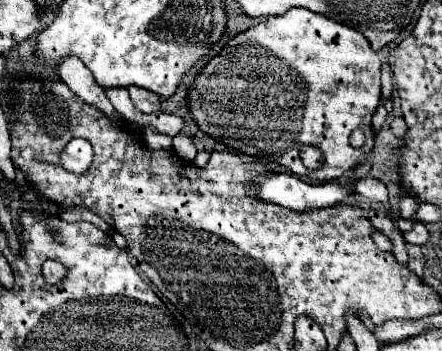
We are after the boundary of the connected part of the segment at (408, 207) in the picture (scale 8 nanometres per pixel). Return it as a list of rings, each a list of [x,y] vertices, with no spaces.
[[[402,194],[402,198],[400,198],[400,216],[408,220],[408,218],[414,216],[416,208],[418,208],[416,200],[412,200],[412,196],[404,196],[404,194]]]

